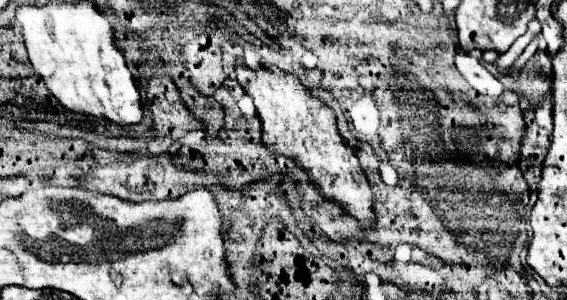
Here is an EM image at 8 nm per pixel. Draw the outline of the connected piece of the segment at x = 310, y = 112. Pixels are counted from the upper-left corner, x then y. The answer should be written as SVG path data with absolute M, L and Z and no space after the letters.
M241 62L237 64L237 80L255 102L263 122L263 142L301 164L323 196L341 202L351 216L369 228L373 222L371 188L357 156L339 136L335 112L323 100L313 98L309 88L305 88L295 74L279 68L271 70L261 66L259 70L251 70Z

